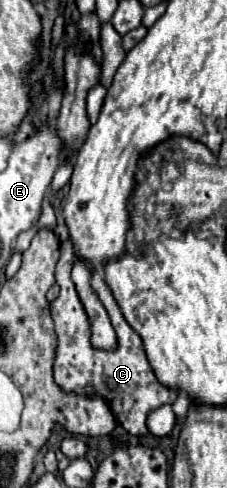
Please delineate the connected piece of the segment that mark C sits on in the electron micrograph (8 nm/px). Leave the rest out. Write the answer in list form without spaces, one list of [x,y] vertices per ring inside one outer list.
[[[68,239],[61,245],[60,258],[55,270],[56,283],[60,285],[60,295],[52,303],[52,319],[54,319],[54,327],[56,327],[56,335],[58,335],[54,379],[68,393],[74,391],[74,393],[84,393],[84,395],[100,395],[114,411],[118,423],[128,433],[146,435],[148,429],[144,423],[146,423],[148,411],[158,409],[166,403],[174,403],[178,393],[164,387],[162,383],[158,383],[158,379],[146,359],[146,353],[144,353],[138,333],[126,323],[116,299],[112,297],[112,291],[108,289],[108,285],[104,285],[104,279],[100,273],[92,275],[92,289],[96,289],[100,301],[108,309],[110,321],[118,335],[118,349],[114,349],[112,353],[92,349],[92,345],[88,341],[88,317],[84,313],[84,307],[80,305],[78,293],[70,279],[74,261],[76,261],[76,255],[74,255],[72,242]]]

